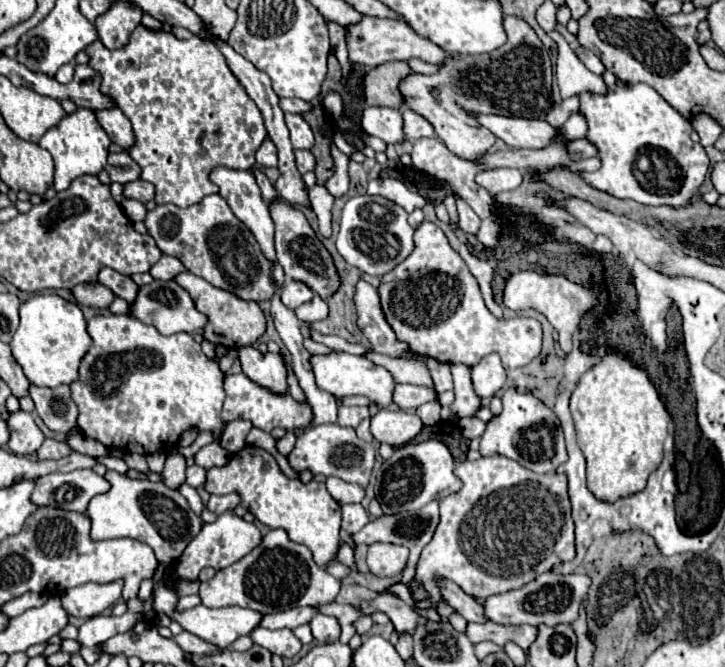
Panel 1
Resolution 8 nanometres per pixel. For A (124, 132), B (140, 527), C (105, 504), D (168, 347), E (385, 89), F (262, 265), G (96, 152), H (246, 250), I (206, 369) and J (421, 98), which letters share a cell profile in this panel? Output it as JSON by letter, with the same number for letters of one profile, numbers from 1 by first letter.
{"A":1,"B":2,"C":2,"D":3,"E":4,"F":5,"G":6,"H":5,"I":3,"J":7}

